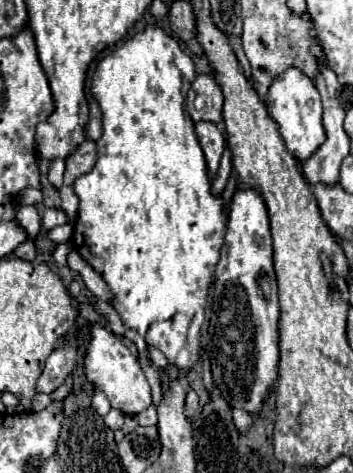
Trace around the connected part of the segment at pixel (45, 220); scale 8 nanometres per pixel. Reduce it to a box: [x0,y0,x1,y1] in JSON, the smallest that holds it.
[42,208,68,230]

